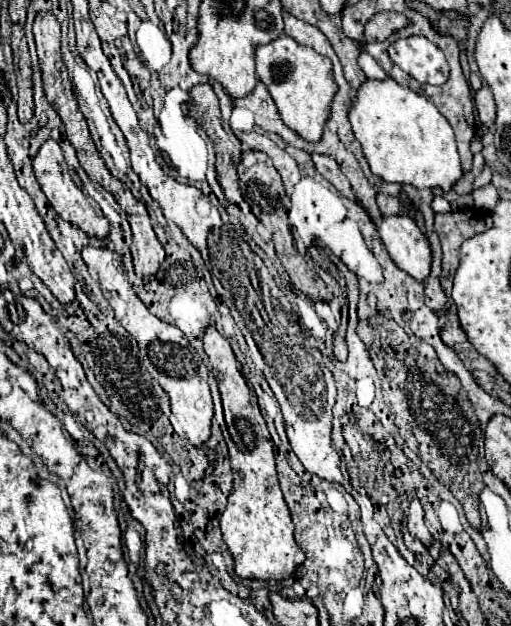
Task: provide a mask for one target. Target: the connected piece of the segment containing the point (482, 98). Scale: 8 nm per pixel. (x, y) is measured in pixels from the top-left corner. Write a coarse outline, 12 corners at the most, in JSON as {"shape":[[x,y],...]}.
{"shape":[[489,87],[475,93],[481,123],[493,127],[495,101]]}

